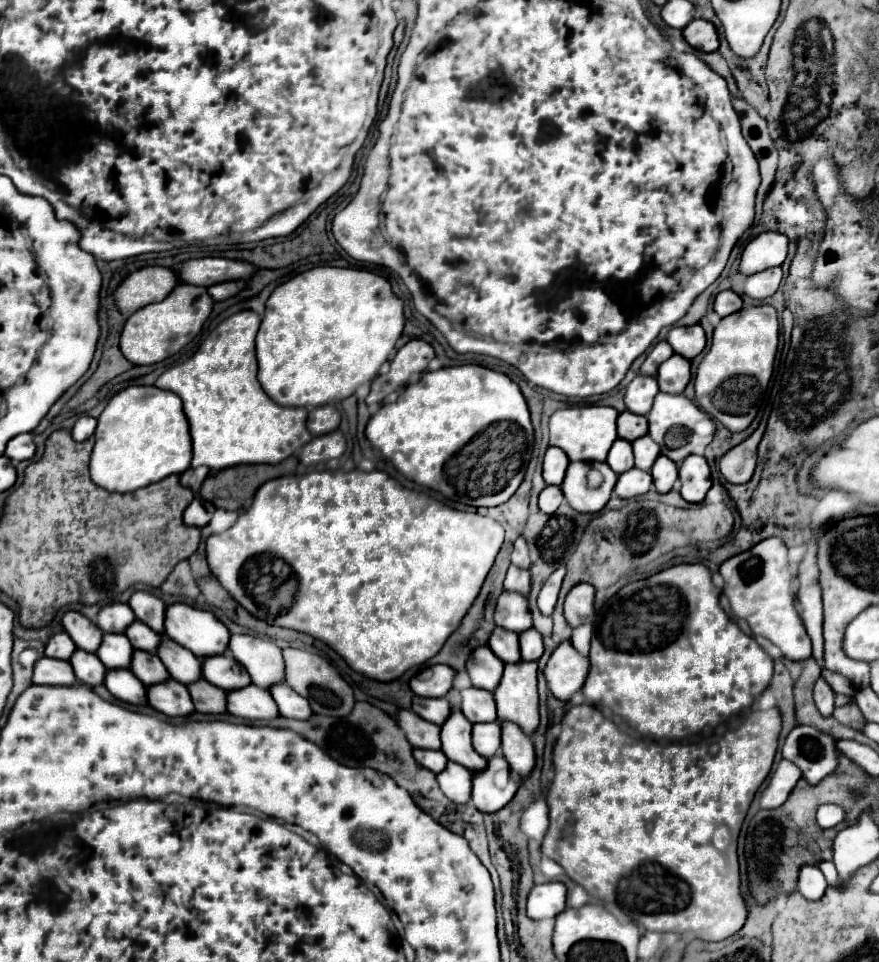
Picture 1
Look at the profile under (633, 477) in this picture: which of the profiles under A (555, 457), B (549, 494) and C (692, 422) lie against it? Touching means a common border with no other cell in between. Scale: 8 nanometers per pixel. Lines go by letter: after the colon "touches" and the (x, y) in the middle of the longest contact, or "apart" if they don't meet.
A: apart
B: apart
C: apart

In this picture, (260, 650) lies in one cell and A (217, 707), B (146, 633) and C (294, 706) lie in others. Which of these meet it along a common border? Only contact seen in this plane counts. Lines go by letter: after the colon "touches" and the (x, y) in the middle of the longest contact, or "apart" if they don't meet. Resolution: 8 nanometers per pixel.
A: apart
B: apart
C: touches (275, 683)

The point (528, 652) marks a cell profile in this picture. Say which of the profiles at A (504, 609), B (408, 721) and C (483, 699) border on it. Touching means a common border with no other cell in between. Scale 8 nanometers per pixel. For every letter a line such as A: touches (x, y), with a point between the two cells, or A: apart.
A: touches (525, 629)
B: apart
C: apart

